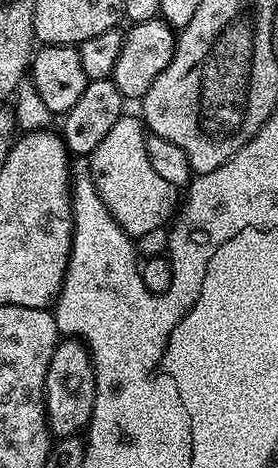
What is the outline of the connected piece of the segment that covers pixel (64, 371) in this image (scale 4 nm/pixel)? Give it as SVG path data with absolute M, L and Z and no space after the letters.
M72 336L57 341L44 381L44 415L48 418L49 434L57 439L79 435L88 425L95 399L96 381L88 347Z

